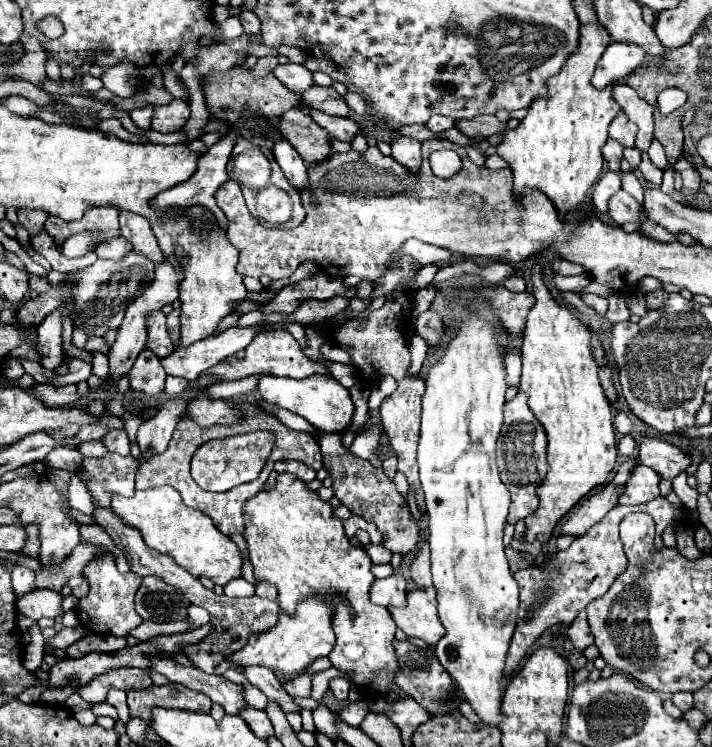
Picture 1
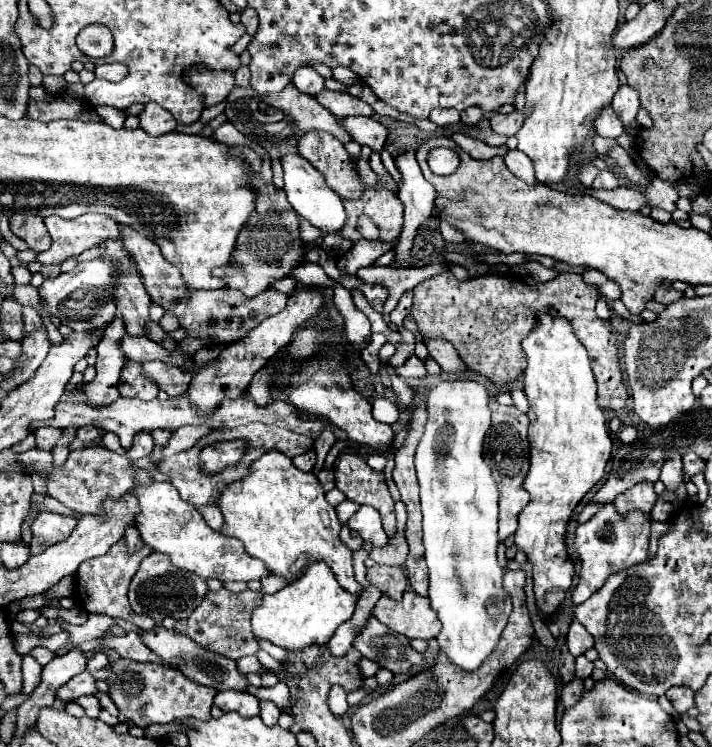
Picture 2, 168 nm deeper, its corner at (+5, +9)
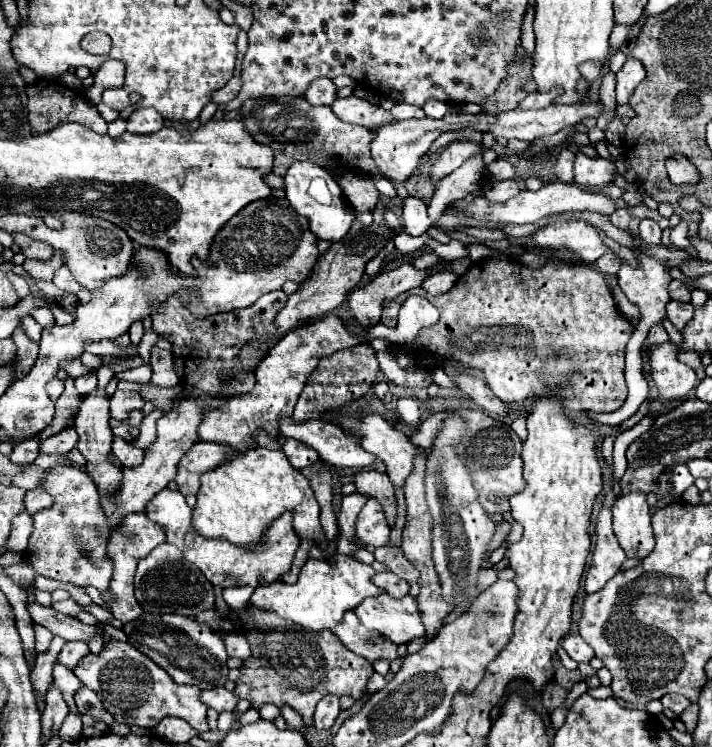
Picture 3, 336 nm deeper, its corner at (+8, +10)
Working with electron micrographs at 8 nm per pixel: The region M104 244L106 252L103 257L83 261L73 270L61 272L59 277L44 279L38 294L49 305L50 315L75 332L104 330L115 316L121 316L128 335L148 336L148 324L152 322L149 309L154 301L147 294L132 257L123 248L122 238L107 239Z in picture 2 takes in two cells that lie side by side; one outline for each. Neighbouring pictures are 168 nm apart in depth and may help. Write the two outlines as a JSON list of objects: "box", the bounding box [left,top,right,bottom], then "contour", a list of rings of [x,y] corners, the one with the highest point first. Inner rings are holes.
[{"box":[104,238,154,336],"contour":[[[122,238],[104,240],[106,252],[104,258],[118,262],[117,290],[114,297],[116,300],[116,316],[121,316],[125,322],[128,335],[148,336],[148,324],[151,319],[149,309],[154,301],[143,285],[139,271],[135,266],[128,251],[125,251]]]},{"box":[38,257,118,332],"contour":[[[104,257],[83,261],[73,270],[61,272],[59,277],[44,279],[38,294],[49,305],[50,315],[59,318],[61,324],[69,325],[75,332],[104,330],[117,312],[114,294],[117,290],[118,267],[118,262]]]}]

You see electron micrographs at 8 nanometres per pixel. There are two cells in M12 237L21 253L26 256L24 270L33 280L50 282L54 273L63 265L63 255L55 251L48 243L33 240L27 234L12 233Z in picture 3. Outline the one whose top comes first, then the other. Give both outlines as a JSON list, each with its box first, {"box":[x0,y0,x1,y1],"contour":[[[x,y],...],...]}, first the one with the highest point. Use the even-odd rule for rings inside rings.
[{"box":[12,233,55,261],"contour":[[[12,233],[12,237],[26,259],[48,261],[55,253],[55,250],[48,243],[33,240],[27,234]]]},{"box":[23,251,63,282],"contour":[[[55,251],[53,257],[48,261],[26,259],[23,268],[33,280],[50,282],[53,280],[54,273],[63,265],[63,255],[60,251]]]}]

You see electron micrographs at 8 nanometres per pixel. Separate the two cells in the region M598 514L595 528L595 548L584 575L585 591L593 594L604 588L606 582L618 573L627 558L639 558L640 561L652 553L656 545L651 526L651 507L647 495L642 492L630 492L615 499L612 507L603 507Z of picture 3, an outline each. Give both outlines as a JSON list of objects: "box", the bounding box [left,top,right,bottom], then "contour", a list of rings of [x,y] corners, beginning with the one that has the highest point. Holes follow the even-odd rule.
[{"box":[611,491,656,561],"contour":[[[637,491],[621,495],[615,499],[611,511],[613,533],[627,558],[641,561],[651,554],[656,542],[647,495]]]},{"box":[584,507,627,595],"contour":[[[603,507],[599,513],[595,525],[595,548],[590,553],[584,575],[585,591],[588,595],[602,590],[627,559],[612,530],[611,507]]]}]

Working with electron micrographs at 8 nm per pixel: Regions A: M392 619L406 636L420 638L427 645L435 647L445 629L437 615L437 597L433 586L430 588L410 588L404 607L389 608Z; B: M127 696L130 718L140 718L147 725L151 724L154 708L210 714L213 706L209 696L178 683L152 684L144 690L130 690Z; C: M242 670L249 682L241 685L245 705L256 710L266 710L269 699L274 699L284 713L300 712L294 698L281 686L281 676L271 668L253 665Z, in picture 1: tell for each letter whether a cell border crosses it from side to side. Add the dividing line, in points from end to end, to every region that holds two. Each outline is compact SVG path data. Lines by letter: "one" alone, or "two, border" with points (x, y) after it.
A: one
B: one
C: two, border (249, 684), (257, 687), (268, 699)

